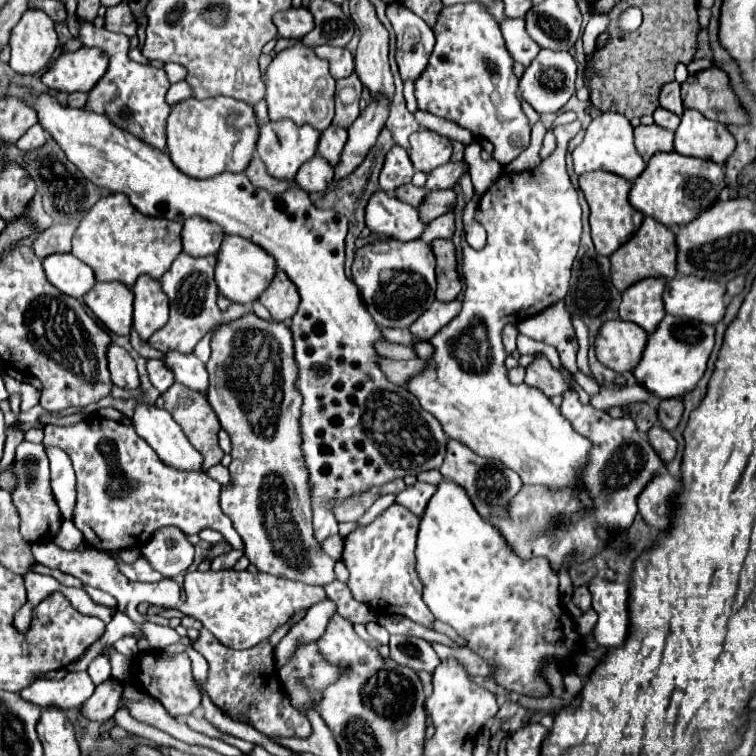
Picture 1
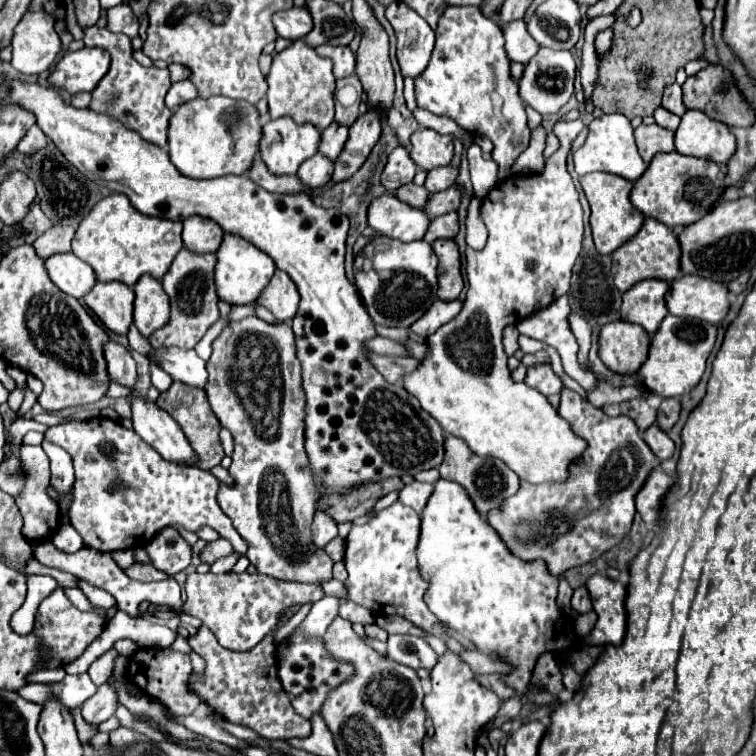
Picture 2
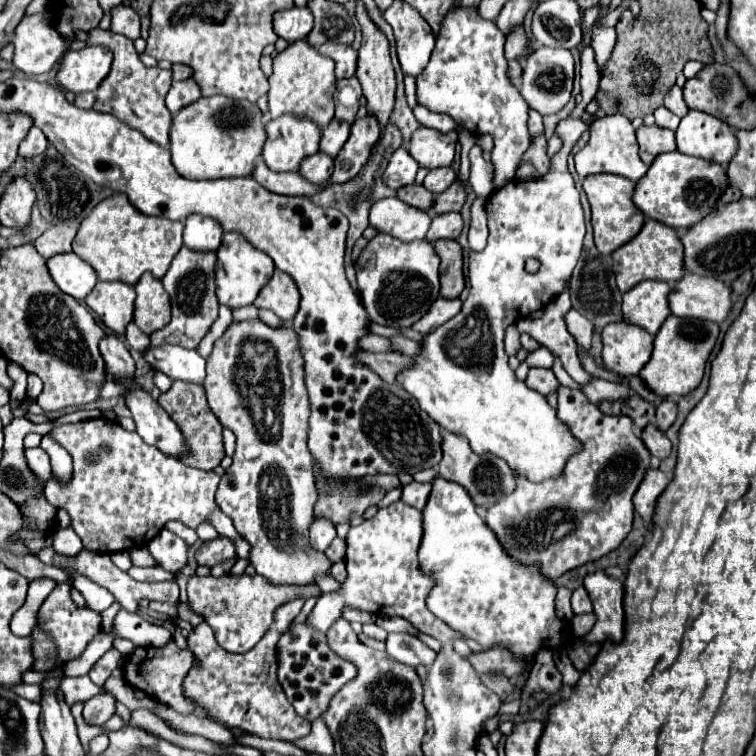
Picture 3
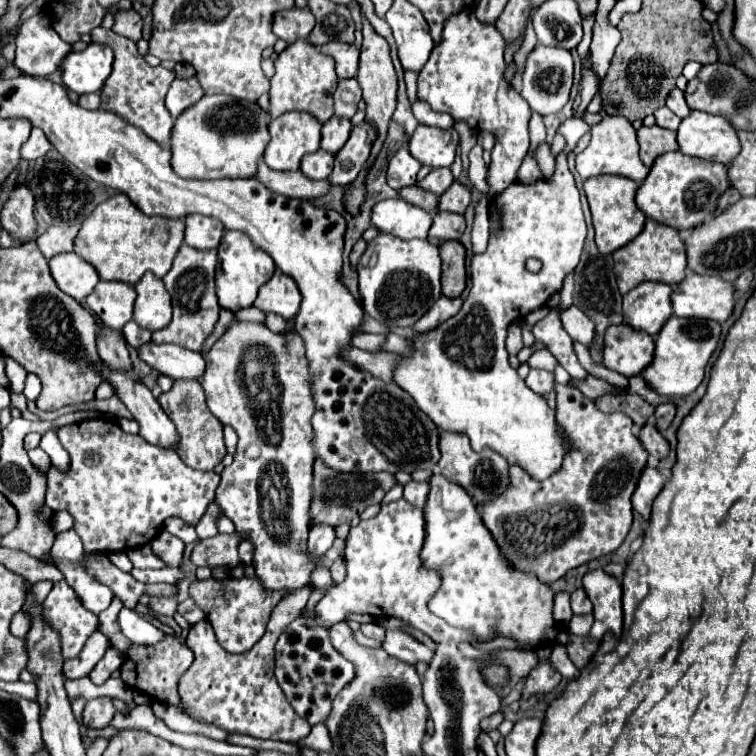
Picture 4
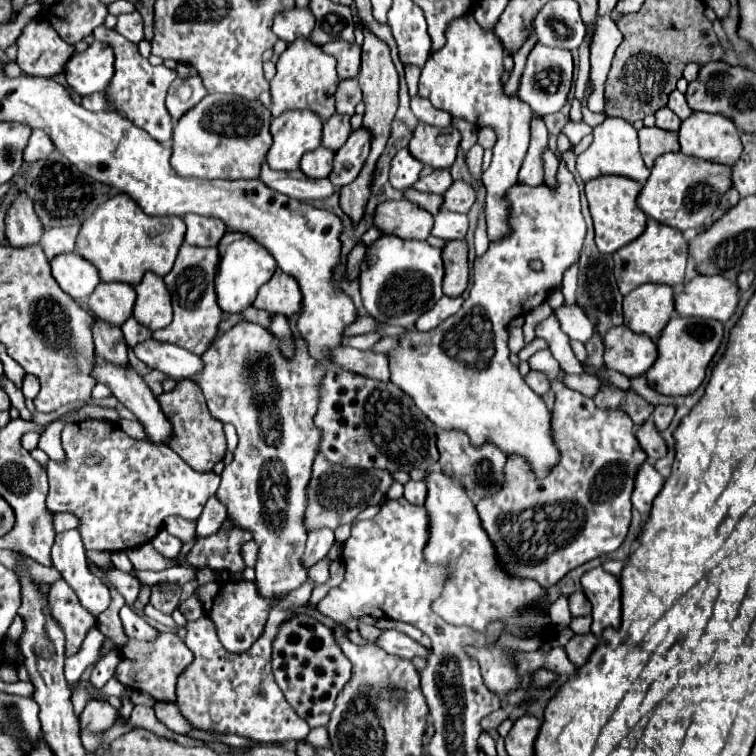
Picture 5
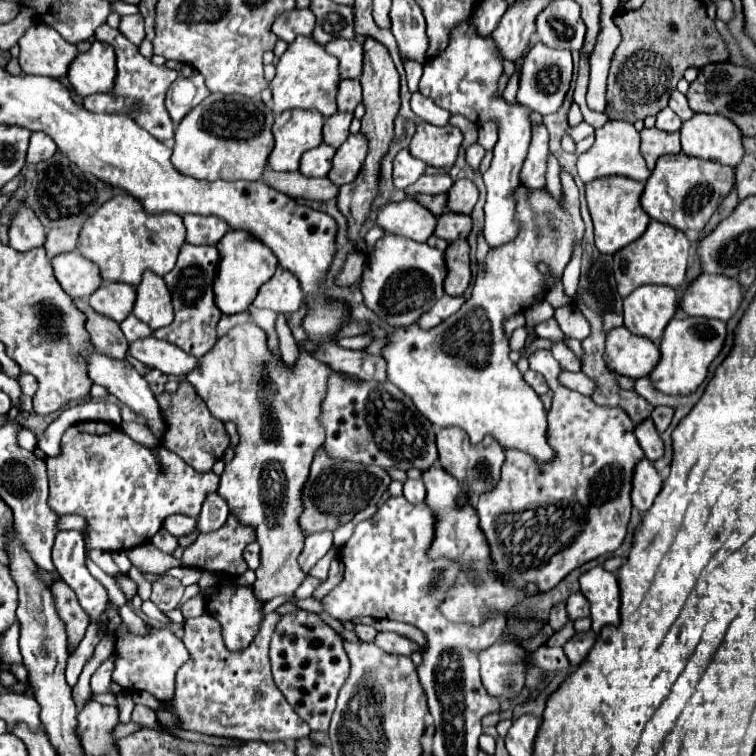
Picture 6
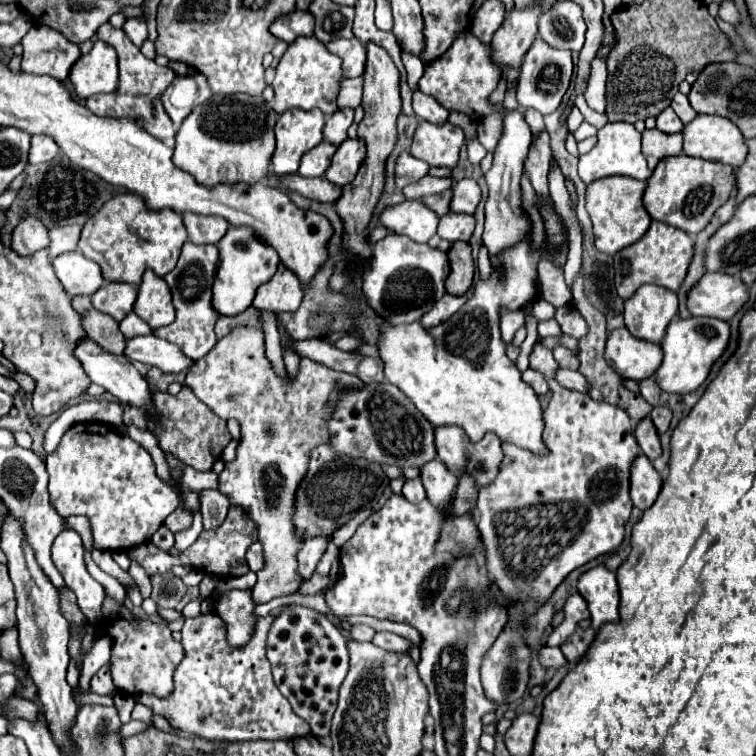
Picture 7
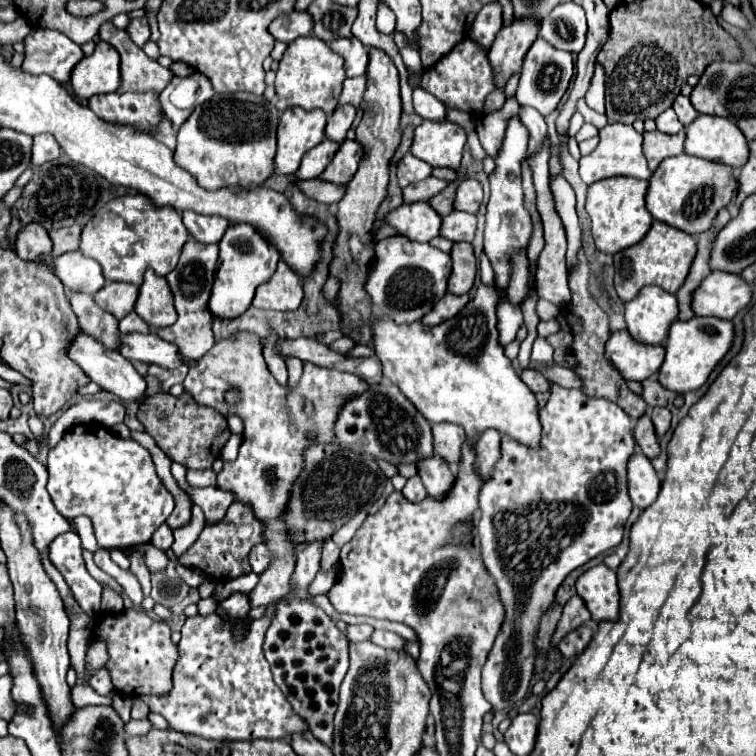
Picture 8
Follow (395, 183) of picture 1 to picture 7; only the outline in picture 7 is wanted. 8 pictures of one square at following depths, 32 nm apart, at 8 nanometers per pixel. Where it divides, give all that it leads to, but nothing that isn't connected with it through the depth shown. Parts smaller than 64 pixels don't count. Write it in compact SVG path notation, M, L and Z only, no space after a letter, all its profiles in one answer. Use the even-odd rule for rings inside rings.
M402 152L396 162L396 186L404 188L412 182L418 182L428 174L430 166L418 158L414 158L410 152Z

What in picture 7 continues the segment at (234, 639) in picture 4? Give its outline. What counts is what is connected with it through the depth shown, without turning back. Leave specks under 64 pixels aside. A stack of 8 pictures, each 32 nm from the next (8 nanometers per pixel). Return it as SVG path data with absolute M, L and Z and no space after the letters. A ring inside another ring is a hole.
M230 590L222 596L212 596L216 614L224 620L228 630L228 642L232 646L242 646L250 640L256 624L254 604L248 590Z

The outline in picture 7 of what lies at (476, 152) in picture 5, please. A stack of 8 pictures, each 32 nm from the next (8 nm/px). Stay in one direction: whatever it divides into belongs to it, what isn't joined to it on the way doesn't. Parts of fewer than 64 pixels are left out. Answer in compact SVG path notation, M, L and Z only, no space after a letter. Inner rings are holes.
M470 138L470 142L468 142L468 156L470 156L470 162L474 162L474 164L478 164L486 156L486 150L480 146L478 138Z

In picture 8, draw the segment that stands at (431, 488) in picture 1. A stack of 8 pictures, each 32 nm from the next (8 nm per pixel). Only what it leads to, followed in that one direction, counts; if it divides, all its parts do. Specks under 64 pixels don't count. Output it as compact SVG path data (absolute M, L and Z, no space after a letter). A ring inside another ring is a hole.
M418 476L410 478L402 492L410 502L420 502L420 500L424 500L428 496L428 492L426 492L426 488L424 488L424 484L422 484L422 480Z

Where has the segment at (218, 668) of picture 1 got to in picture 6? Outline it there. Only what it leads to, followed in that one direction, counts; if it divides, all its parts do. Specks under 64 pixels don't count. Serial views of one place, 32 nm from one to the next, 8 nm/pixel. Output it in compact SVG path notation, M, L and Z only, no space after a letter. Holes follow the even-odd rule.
M308 576L308 578L300 584L300 588L294 592L294 596L296 596L296 598L308 598L308 596L314 594L314 590L316 590L320 584L322 584L322 580L318 580L318 578L314 578L314 576ZM208 612L198 618L186 620L182 642L188 648L190 658L182 664L180 672L176 672L174 698L162 702L150 694L136 692L134 702L144 704L152 710L172 710L184 730L200 732L204 736L262 742L286 742L306 738L310 734L308 724L300 716L296 716L288 700L284 700L270 672L268 644L278 620L280 614L266 614L256 640L252 640L252 644L244 648L244 652L228 652L228 648L224 648L220 624L216 624L216 618L208 616Z

